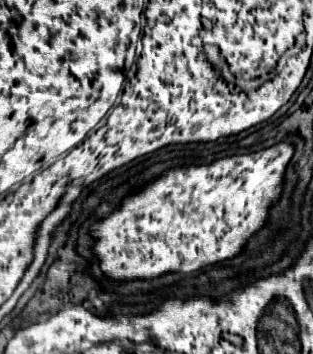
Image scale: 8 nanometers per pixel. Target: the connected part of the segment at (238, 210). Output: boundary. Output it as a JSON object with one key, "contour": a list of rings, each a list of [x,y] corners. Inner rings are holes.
{"contour":[[[282,142],[208,166],[168,170],[136,196],[126,198],[106,220],[92,226],[102,270],[118,280],[154,278],[172,270],[188,274],[236,256],[246,238],[264,226],[268,208],[280,198],[284,170],[292,154],[292,144]]]}

